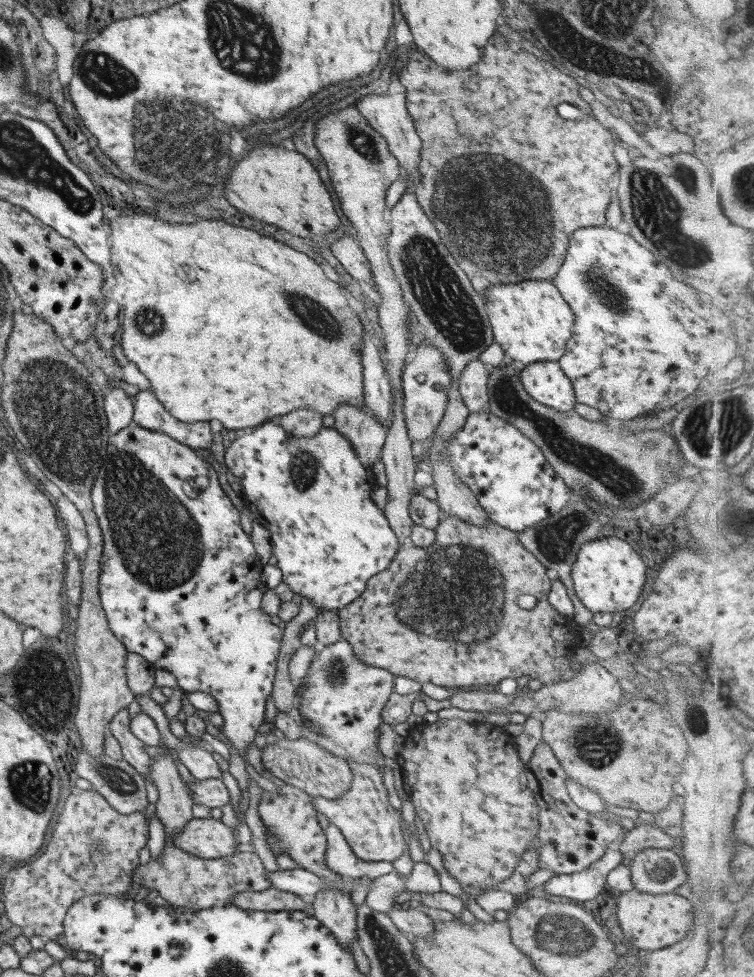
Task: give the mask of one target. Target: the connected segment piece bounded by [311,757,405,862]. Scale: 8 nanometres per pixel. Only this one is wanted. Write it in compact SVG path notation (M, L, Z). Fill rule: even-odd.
M346 757L345 760L352 772L349 789L335 800L312 796L311 805L339 830L357 858L367 862L393 862L405 850L405 843L399 827L400 813L389 805L387 791L381 783L382 770L374 762L359 764Z

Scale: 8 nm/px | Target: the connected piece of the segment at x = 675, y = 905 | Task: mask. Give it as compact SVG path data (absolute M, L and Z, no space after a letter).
M635 889L618 892L614 913L624 941L644 951L657 951L679 942L690 929L693 920L688 898L675 893L652 895Z

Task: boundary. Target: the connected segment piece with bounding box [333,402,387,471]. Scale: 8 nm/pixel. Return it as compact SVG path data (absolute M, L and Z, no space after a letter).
M342 402L334 410L333 428L354 448L359 463L370 471L378 460L382 449L387 426L374 419L373 413L363 404Z

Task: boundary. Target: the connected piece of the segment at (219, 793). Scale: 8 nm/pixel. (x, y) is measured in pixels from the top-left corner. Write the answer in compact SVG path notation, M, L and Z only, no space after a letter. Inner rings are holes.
M206 778L205 780L196 780L196 783L187 784L191 804L197 807L203 806L209 809L220 808L228 804L228 796L225 783L218 778Z

